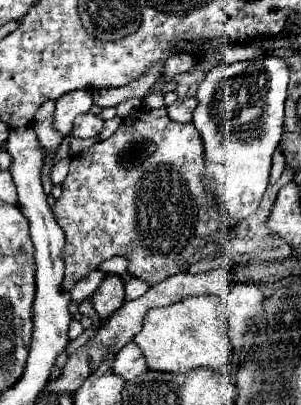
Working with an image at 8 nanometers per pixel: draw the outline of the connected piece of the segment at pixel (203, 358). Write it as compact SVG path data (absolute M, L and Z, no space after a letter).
M211 294L189 296L175 304L149 310L143 318L143 328L133 342L143 350L151 370L187 372L197 366L217 370L231 360L225 306L219 296Z

